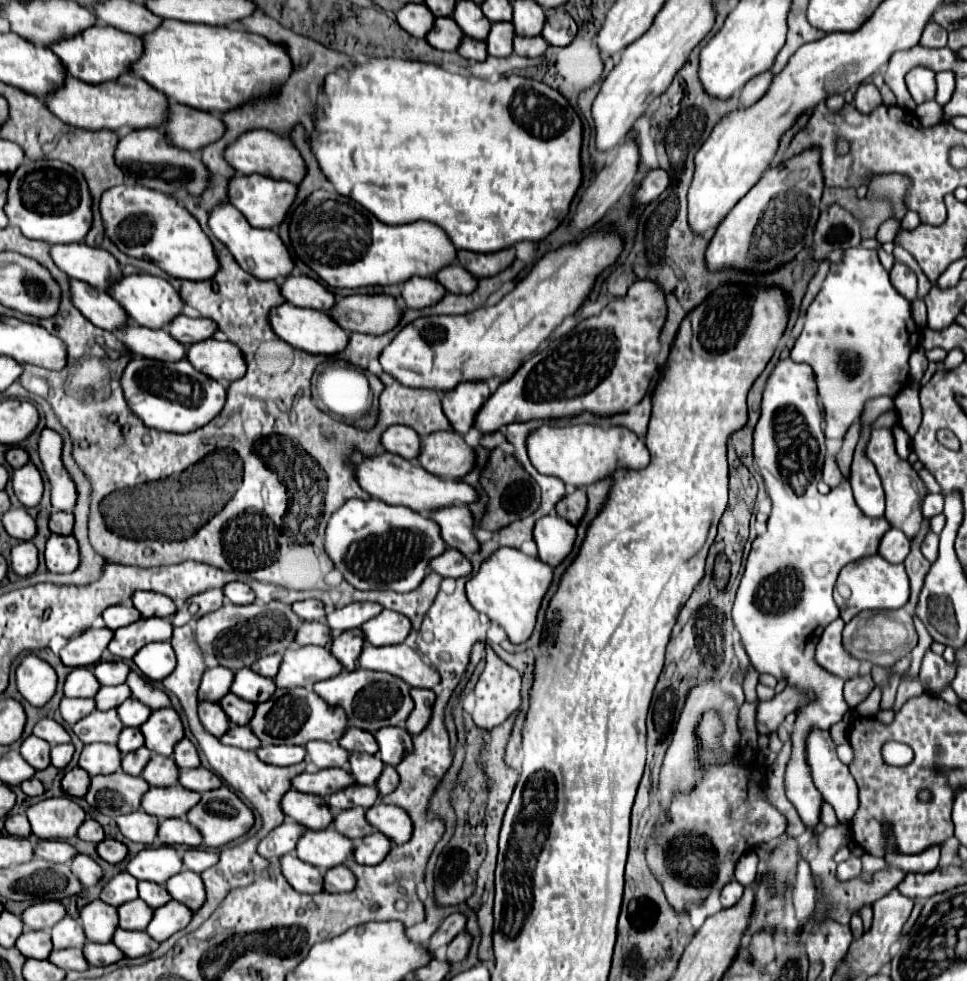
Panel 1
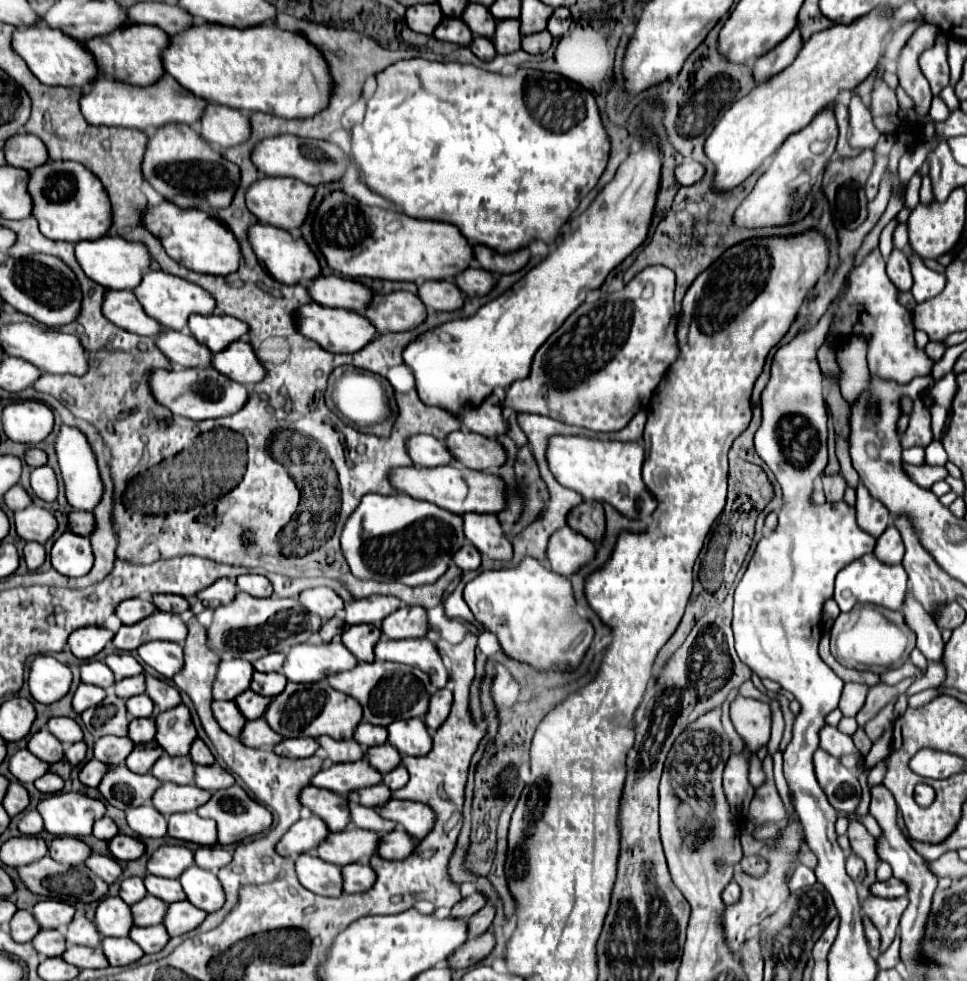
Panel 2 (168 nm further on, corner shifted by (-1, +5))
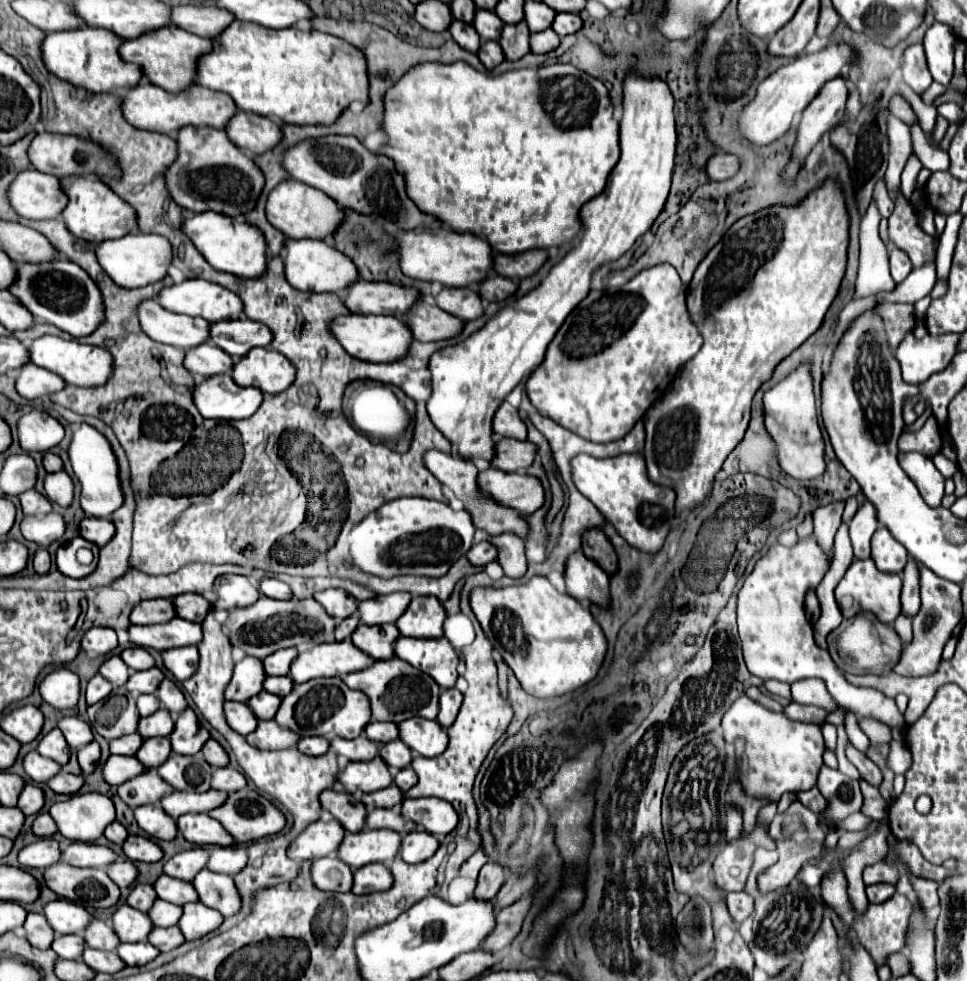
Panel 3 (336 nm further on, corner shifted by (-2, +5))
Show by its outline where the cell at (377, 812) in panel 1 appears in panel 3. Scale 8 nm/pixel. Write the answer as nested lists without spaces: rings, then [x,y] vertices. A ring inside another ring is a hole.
[[[438,797],[404,799],[402,813],[432,835],[448,835],[458,825],[458,813]]]

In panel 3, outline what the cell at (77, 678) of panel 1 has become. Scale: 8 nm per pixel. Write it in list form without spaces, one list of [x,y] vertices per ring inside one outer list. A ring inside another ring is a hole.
[[[112,655],[102,663],[100,675],[104,675],[112,685],[124,685],[130,677],[130,669],[118,655]]]

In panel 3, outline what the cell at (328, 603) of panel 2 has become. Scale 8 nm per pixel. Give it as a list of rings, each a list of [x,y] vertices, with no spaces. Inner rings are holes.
[[[326,589],[314,595],[314,599],[326,609],[328,615],[336,619],[346,619],[356,611],[356,599],[348,595],[344,589]]]

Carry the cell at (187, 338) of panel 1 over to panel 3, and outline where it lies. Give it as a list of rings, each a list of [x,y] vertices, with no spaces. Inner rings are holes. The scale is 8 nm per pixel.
[[[250,319],[220,321],[212,323],[210,341],[236,361],[244,357],[252,347],[270,347],[272,331],[264,323]]]

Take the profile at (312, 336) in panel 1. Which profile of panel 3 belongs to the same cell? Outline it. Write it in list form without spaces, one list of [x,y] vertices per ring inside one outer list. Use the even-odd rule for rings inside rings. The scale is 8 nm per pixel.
[[[346,315],[338,317],[332,323],[332,331],[338,337],[340,345],[354,357],[370,363],[392,363],[396,359],[404,359],[410,351],[412,331],[408,323],[400,317],[384,317],[384,315]]]

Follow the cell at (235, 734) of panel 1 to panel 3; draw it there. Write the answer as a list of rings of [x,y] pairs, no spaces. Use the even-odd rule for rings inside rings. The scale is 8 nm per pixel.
[[[260,721],[258,729],[252,731],[250,735],[246,735],[246,741],[252,747],[276,751],[276,749],[296,747],[296,743],[300,741],[300,735],[296,735],[294,731],[288,731],[284,727],[278,727],[276,721]]]

